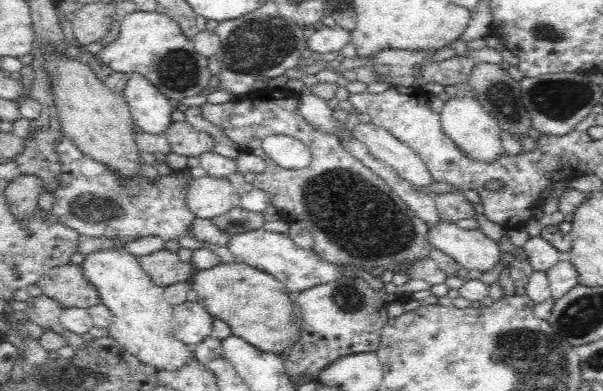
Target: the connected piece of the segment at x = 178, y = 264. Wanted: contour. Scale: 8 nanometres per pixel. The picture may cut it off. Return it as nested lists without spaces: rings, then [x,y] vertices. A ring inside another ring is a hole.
[[[167,249],[138,257],[137,260],[154,284],[164,288],[180,282],[190,283],[196,273],[192,264],[185,264],[176,253]]]

